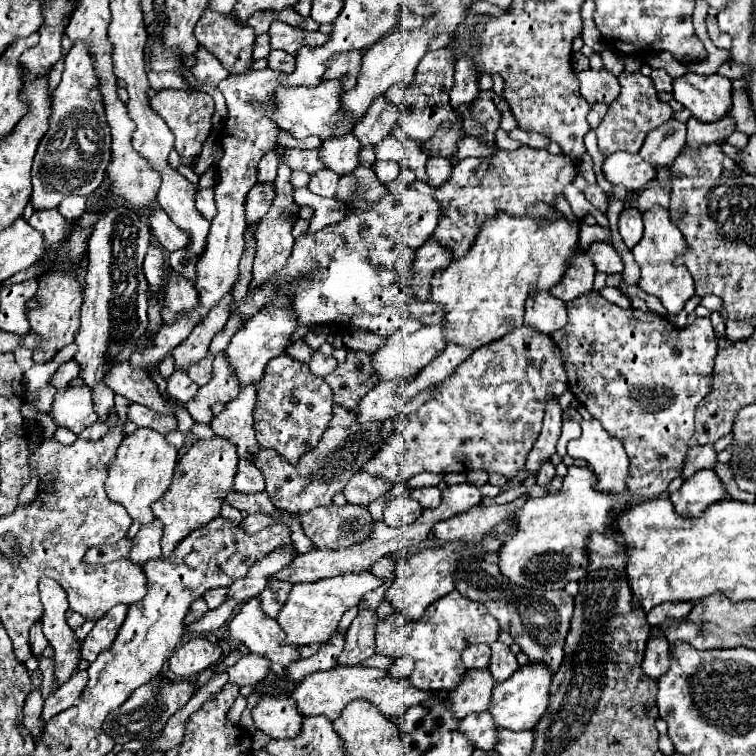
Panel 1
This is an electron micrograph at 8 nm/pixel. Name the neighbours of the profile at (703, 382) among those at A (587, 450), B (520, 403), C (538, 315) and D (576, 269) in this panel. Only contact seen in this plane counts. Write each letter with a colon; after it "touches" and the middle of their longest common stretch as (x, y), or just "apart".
A: touches (622, 446)
B: touches (561, 359)
C: touches (566, 321)
D: touches (579, 296)

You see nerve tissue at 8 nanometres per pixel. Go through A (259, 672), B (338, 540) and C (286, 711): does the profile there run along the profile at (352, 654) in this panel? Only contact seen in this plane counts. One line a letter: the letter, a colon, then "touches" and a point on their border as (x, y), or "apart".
A: apart
B: apart
C: apart

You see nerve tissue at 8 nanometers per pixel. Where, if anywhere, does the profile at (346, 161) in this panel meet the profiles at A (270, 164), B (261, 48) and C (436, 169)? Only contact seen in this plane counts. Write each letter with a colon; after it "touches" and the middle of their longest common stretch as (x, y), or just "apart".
A: apart
B: apart
C: apart

